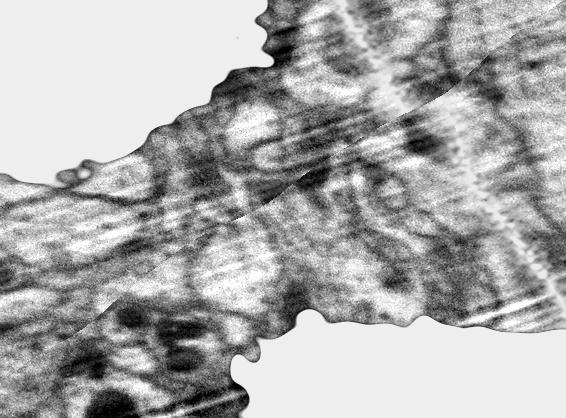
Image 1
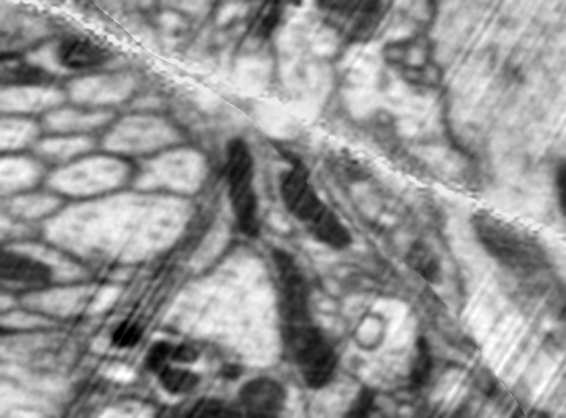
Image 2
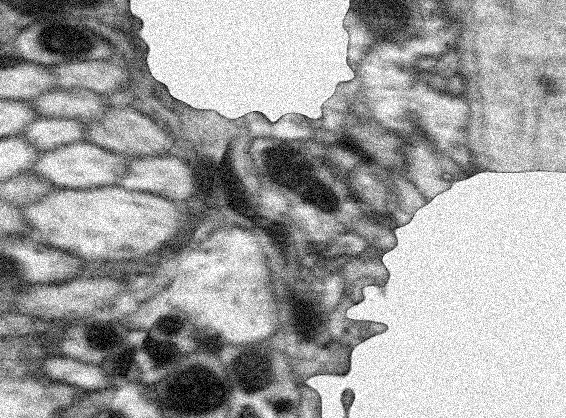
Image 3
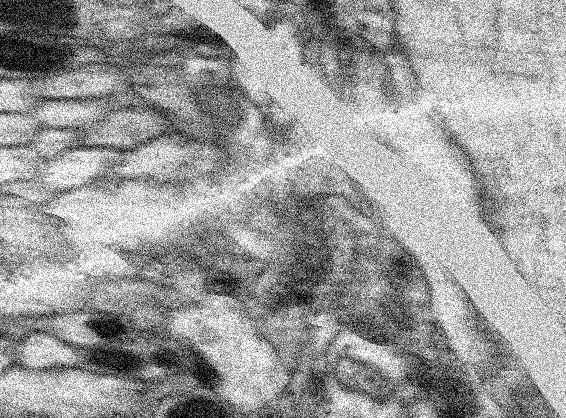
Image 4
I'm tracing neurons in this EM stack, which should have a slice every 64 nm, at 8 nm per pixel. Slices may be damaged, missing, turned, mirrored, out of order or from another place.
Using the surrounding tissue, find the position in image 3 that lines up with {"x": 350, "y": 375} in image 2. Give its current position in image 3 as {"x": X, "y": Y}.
{"x": 340, "y": 337}

